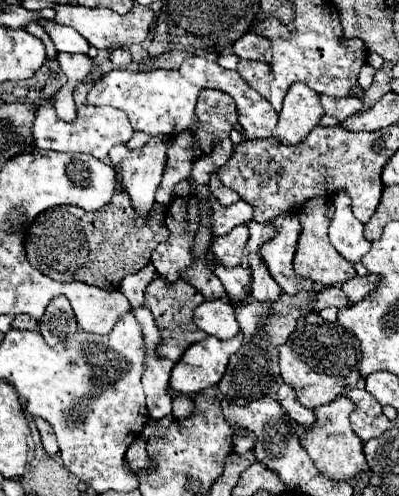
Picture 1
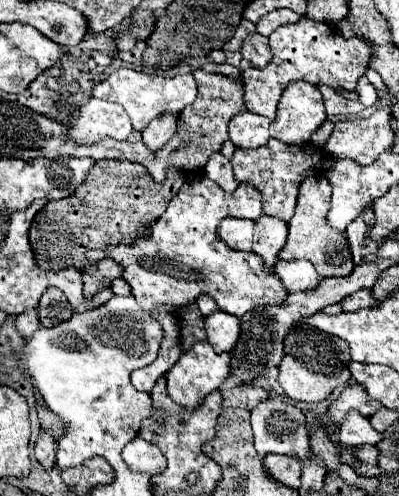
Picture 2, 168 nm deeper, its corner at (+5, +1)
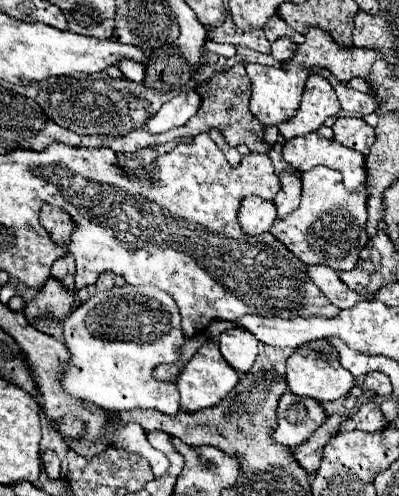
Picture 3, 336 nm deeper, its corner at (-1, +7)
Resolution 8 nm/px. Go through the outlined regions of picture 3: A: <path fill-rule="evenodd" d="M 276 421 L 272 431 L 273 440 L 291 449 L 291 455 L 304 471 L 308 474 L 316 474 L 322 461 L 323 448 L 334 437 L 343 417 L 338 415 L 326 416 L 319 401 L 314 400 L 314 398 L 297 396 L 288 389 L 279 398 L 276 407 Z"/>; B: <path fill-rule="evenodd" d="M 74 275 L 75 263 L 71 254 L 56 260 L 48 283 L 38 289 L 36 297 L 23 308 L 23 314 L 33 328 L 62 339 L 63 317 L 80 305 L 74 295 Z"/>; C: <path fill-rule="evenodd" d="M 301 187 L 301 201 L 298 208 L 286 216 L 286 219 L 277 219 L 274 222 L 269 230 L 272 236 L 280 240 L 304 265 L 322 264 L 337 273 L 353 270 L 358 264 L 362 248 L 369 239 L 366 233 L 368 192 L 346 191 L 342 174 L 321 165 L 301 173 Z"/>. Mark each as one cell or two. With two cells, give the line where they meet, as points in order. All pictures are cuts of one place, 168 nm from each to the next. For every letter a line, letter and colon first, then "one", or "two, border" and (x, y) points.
A: two, border (327, 416), (305, 440), (291, 449)
B: two, border (51, 277), (62, 286), (73, 294)
C: one

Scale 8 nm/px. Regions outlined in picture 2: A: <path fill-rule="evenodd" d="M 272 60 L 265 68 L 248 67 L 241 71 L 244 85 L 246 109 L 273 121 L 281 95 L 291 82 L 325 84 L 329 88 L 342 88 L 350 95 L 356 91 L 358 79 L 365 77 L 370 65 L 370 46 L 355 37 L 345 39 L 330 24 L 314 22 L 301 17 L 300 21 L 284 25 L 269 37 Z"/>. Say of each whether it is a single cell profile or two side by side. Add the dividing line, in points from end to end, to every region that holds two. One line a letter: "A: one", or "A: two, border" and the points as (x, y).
A: one

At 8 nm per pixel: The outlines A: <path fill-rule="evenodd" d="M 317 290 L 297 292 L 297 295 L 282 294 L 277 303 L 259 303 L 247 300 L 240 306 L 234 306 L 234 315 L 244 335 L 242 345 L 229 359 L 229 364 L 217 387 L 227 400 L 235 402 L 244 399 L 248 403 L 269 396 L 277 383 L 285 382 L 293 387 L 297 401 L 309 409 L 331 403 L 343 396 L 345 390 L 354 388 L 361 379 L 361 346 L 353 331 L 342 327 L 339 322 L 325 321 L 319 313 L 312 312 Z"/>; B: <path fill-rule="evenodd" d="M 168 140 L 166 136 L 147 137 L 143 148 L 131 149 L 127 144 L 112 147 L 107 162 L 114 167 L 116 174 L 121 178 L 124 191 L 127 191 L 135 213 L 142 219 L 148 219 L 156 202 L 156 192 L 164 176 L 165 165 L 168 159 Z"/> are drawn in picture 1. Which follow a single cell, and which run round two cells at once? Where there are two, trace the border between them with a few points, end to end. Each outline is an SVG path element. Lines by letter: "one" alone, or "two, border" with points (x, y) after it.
A: two, border (312, 312), (305, 314), (295, 324), (291, 334), (277, 349), (277, 362), (281, 380)
B: one

